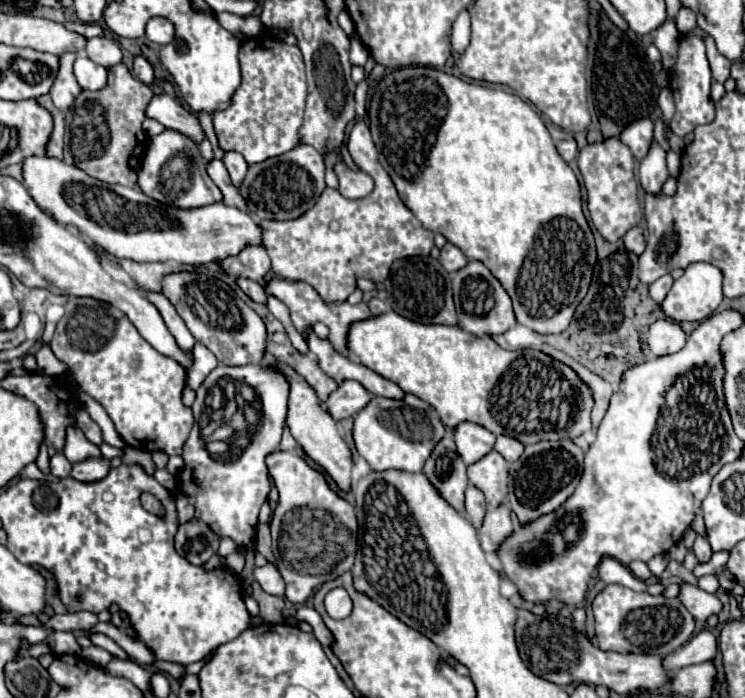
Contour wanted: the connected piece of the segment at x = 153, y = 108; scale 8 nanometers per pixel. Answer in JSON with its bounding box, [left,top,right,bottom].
[147,93,205,141]

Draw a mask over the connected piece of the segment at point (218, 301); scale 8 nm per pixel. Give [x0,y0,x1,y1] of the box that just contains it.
[163,273,267,365]

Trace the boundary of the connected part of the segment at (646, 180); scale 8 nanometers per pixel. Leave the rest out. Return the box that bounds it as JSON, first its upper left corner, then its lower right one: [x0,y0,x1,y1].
[639,143,669,195]

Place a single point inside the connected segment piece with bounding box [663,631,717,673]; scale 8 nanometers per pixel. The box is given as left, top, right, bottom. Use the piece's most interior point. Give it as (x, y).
(702, 647)

